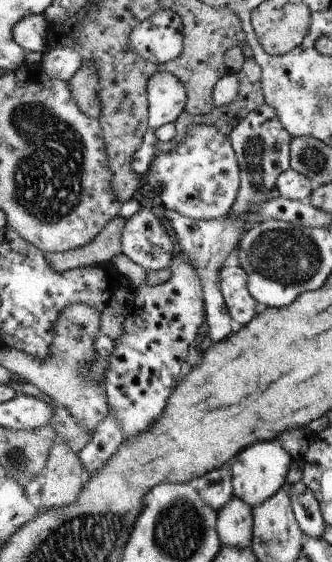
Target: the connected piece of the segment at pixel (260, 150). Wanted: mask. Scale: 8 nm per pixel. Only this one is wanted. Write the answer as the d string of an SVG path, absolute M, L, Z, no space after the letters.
M267 103L256 107L237 127L233 128L228 137L236 150L237 161L240 164L240 193L237 193L236 205L225 215L226 217L241 217L247 211L257 211L259 203L269 201L275 193L276 181L291 167L292 135L284 127L275 109Z

